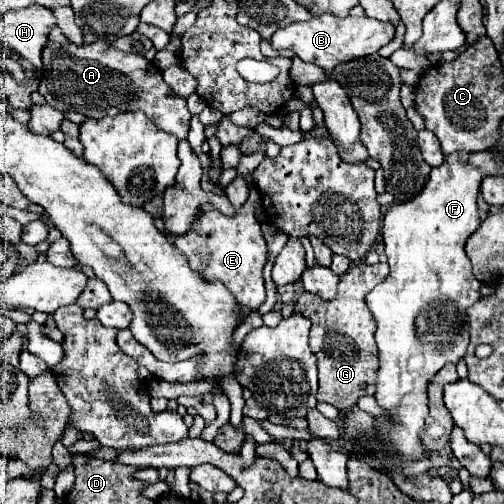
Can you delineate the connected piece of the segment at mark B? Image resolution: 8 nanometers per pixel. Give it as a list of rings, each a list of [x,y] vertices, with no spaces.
[[[322,13],[322,15],[314,15],[310,21],[292,23],[284,29],[278,29],[272,35],[272,47],[274,49],[290,49],[302,61],[314,63],[328,73],[342,63],[378,53],[378,49],[388,45],[392,39],[394,39],[394,25],[392,23],[370,19],[366,15],[362,15],[362,17],[348,15],[342,19],[342,17],[336,17],[332,13]]]

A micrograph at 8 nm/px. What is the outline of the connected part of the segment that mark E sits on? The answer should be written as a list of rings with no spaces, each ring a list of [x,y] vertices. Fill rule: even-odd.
[[[250,191],[248,201],[232,217],[222,215],[214,209],[200,211],[200,217],[194,219],[192,227],[184,235],[174,239],[174,247],[178,247],[188,257],[194,271],[198,271],[206,281],[226,283],[226,289],[234,295],[234,299],[248,309],[258,309],[266,299],[262,269],[266,265],[268,253],[260,223],[254,217],[258,203],[258,191]]]

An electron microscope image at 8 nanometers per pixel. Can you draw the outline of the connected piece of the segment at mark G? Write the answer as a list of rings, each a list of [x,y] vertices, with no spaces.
[[[388,263],[376,265],[354,265],[348,269],[346,275],[340,277],[338,283],[338,297],[332,301],[322,301],[316,295],[302,293],[294,305],[294,311],[306,315],[312,321],[310,329],[310,349],[318,357],[318,401],[330,403],[336,409],[352,407],[360,397],[374,395],[376,385],[376,321],[366,305],[366,293],[370,293],[380,281],[388,277]]]

